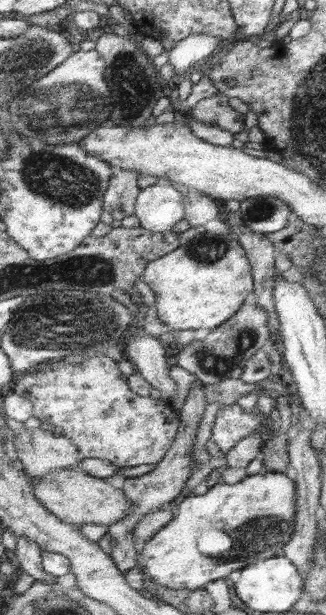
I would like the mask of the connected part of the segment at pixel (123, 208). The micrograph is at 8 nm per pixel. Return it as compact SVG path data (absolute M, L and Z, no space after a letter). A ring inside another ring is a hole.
M115 169L106 191L104 209L116 223L128 215L135 215L137 199L143 190L139 184L141 176L136 170Z

